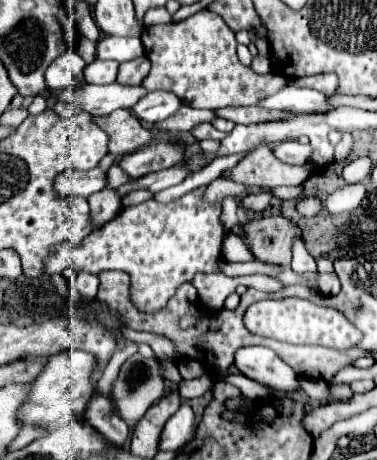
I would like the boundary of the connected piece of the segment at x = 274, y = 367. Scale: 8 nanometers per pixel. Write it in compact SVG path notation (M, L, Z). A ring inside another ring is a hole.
M264 346L240 348L234 354L234 358L244 352L256 352L256 370L240 370L244 376L276 392L296 392L300 388L300 378L296 376L296 372L284 360L280 360L270 348Z

